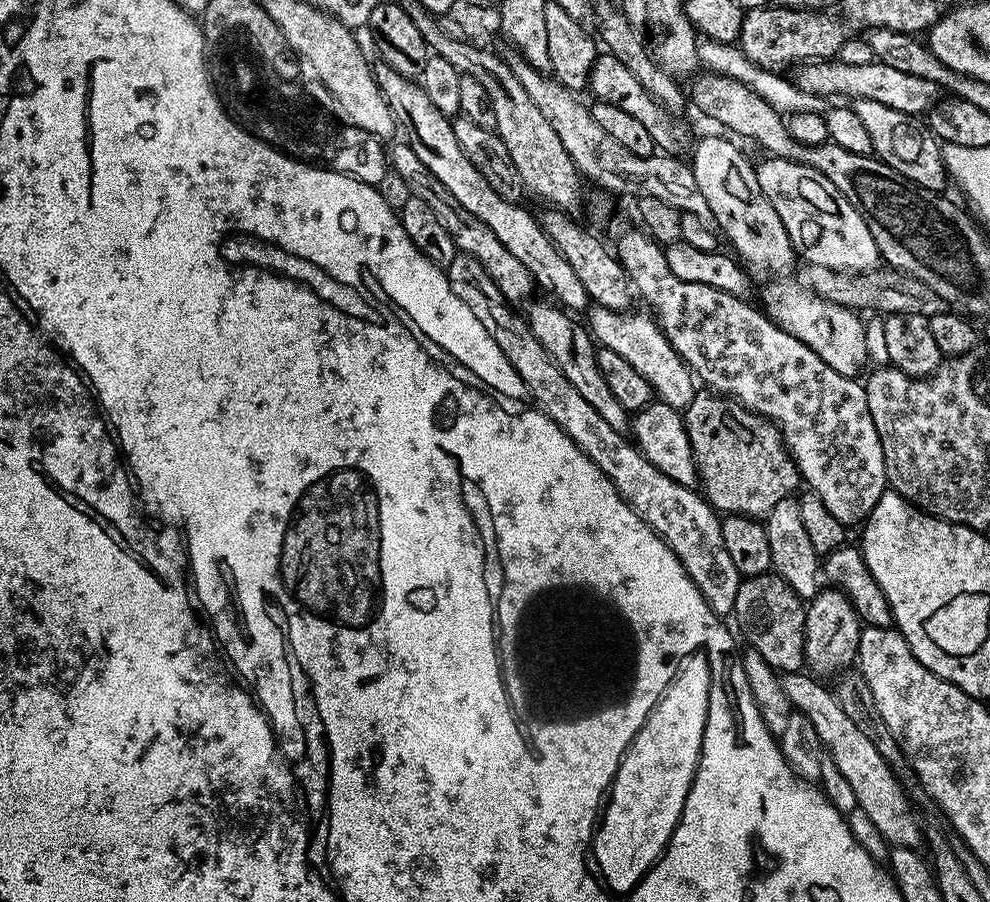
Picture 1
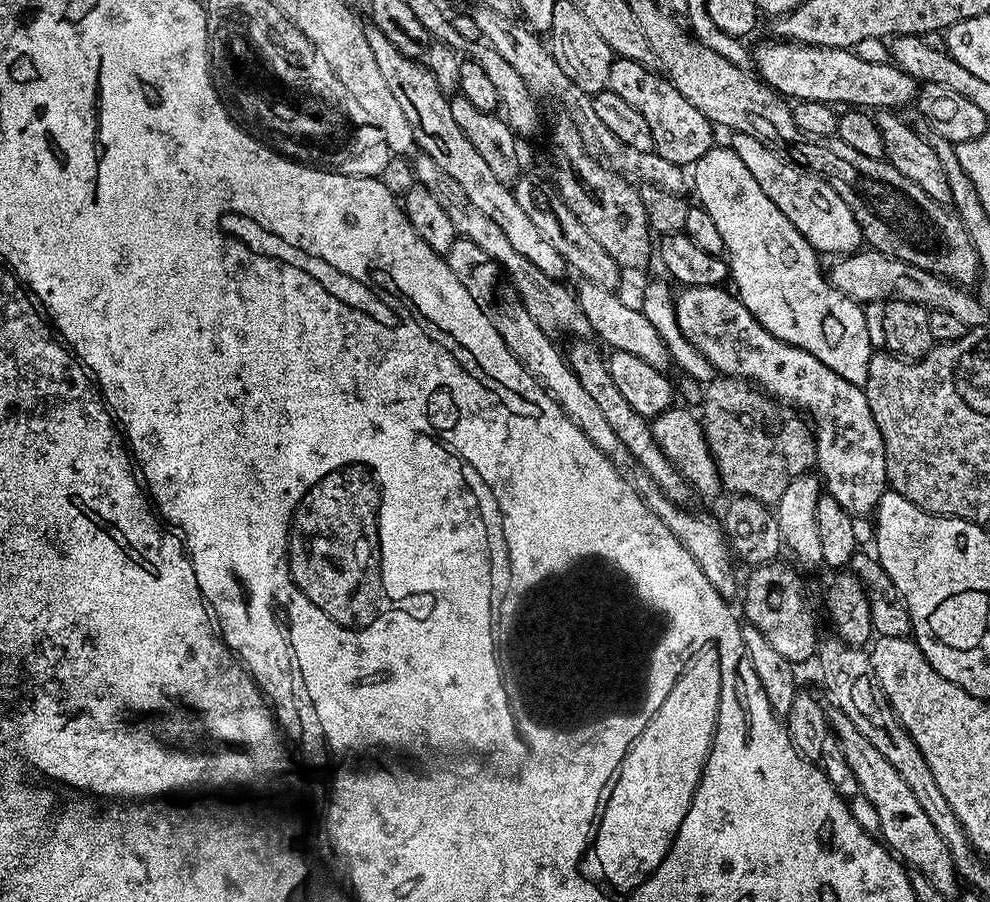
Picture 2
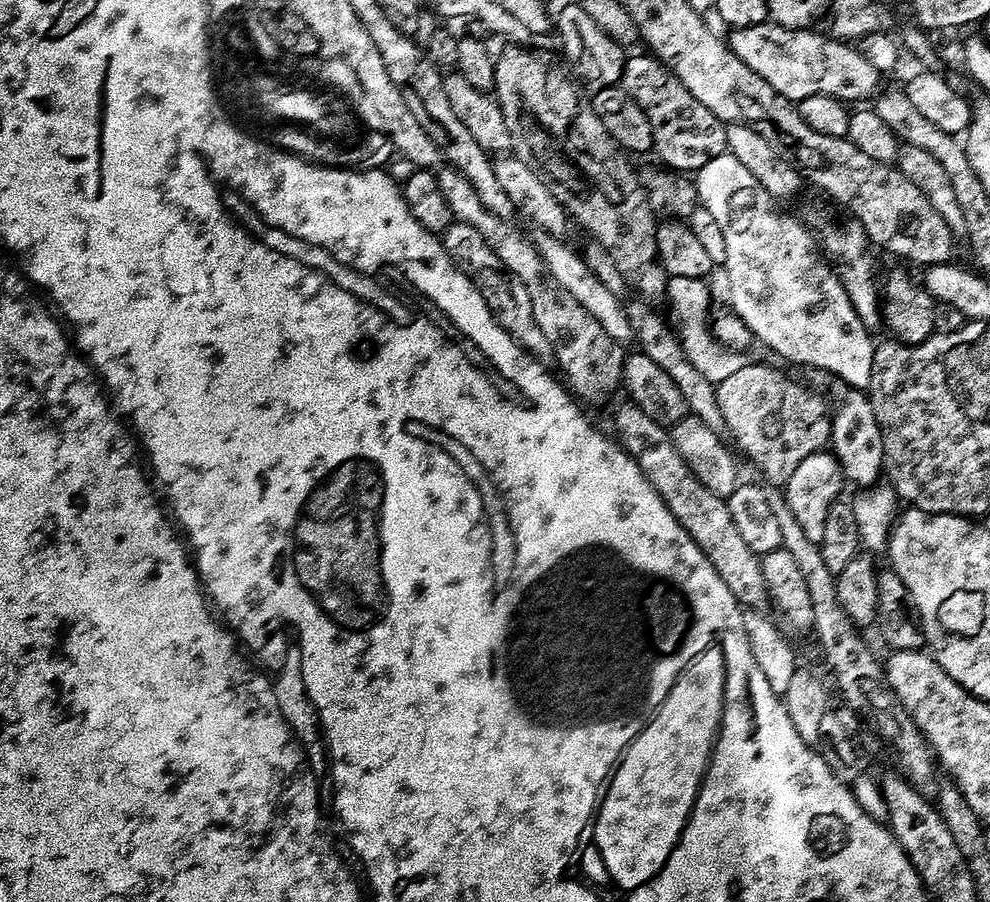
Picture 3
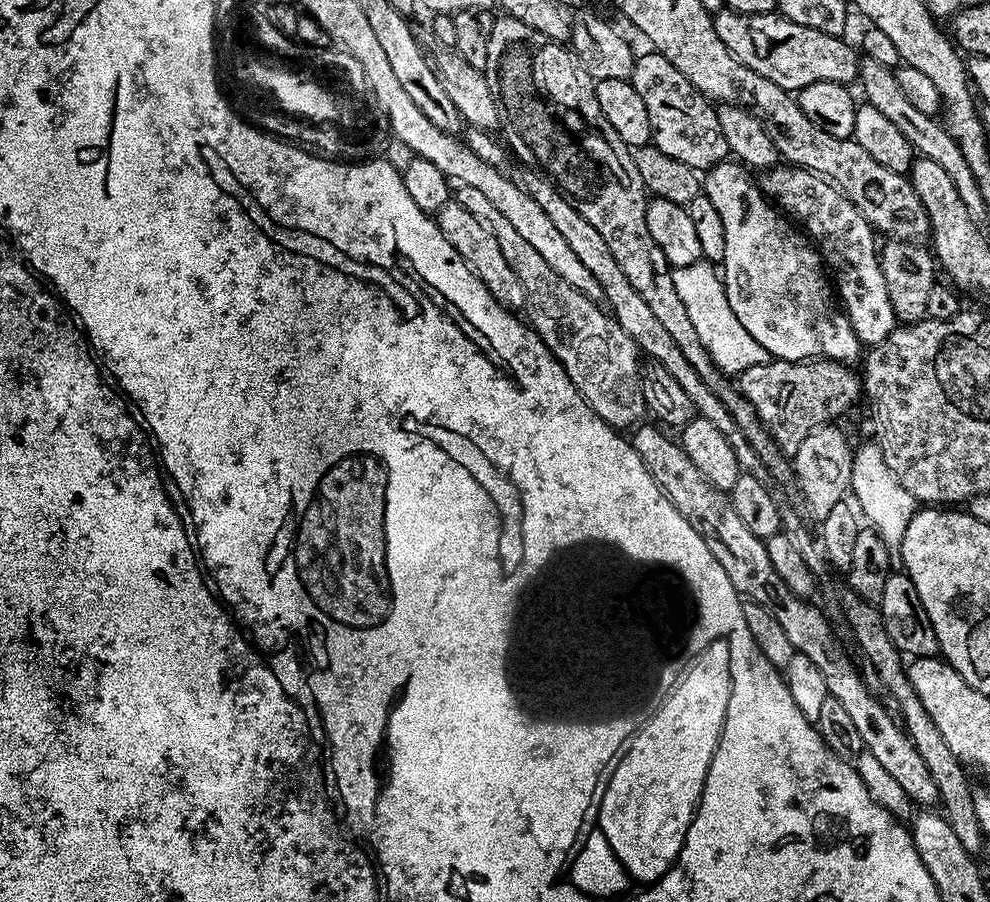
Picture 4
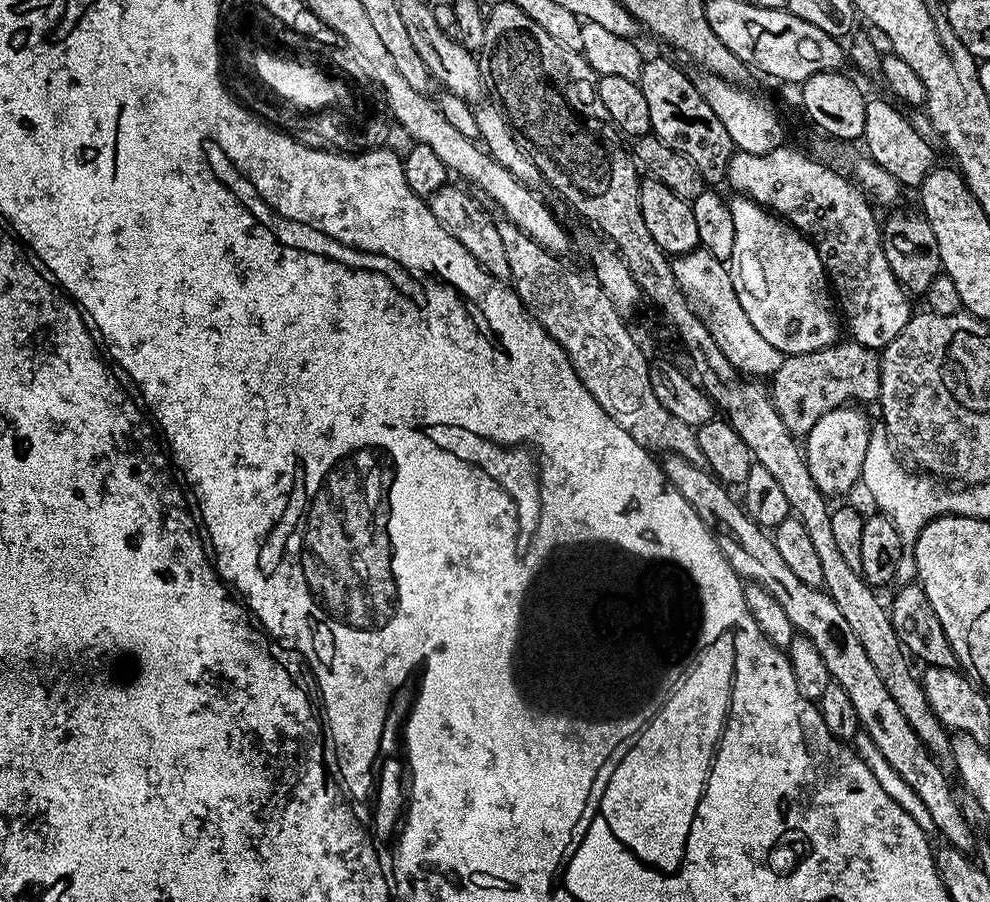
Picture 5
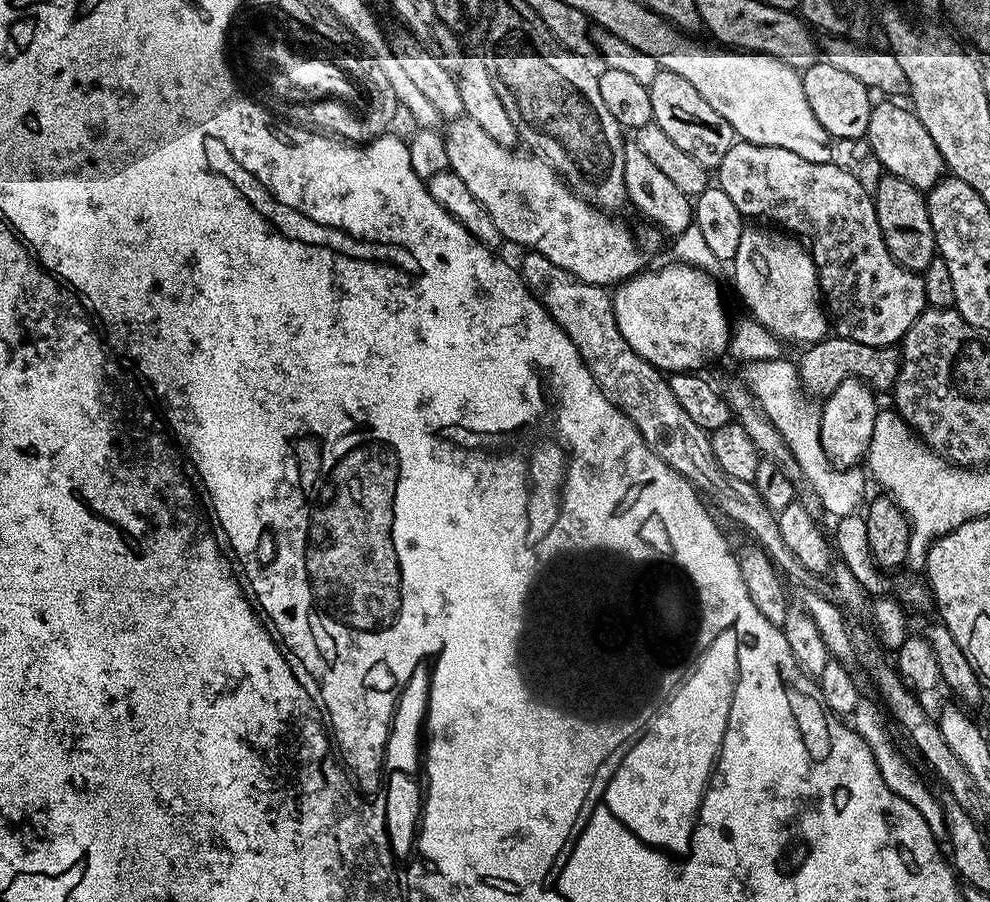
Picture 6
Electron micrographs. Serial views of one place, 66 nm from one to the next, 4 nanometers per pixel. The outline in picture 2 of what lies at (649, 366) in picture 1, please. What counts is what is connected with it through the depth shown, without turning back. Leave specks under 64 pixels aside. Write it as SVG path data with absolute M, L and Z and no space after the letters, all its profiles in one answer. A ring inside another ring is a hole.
M581 279L575 285L576 301L582 306L582 314L586 314L586 322L590 322L592 332L600 335L609 345L609 349L626 354L634 354L634 358L642 358L660 371L665 371L670 364L668 350L654 326L648 322L641 309L623 304L616 297L617 293L609 288L594 286L594 282Z

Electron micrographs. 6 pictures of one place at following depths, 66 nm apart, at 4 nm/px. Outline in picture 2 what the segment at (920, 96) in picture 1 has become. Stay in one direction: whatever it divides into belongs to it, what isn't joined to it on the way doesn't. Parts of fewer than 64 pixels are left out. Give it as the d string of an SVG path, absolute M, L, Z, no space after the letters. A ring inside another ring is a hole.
M771 38L754 48L754 68L764 83L789 101L817 100L833 106L855 106L860 110L900 110L918 95L918 81L895 64L862 62L846 48L819 48Z

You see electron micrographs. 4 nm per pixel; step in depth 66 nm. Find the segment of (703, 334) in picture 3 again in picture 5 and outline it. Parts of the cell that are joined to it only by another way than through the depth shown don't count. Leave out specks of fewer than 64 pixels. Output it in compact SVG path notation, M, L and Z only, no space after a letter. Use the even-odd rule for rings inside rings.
M704 247L673 257L670 263L675 280L683 289L684 295L703 310L711 336L731 364L745 374L753 374L761 368L775 369L778 363L777 350L751 325L746 310L738 300L737 291L734 290L729 267Z

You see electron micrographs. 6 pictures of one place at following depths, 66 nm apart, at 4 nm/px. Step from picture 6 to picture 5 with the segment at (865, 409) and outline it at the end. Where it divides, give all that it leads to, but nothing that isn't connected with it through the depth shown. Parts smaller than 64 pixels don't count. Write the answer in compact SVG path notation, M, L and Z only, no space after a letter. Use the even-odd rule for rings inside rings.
M845 406L830 410L830 414L822 414L818 422L809 430L806 443L806 459L810 478L814 478L814 486L818 488L825 498L840 496L843 492L848 492L852 487L861 483L862 462L866 462L866 446L870 446L870 434L872 433L873 421L868 421L868 416L860 406Z

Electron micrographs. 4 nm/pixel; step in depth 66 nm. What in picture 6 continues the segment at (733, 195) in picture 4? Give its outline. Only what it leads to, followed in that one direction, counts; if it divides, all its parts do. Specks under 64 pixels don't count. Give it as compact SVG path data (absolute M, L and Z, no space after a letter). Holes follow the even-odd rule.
M752 226L745 227L744 233L741 235L741 241L738 242L738 250L734 259L734 266L736 266L736 292L744 299L744 304L749 308L747 310L753 320L761 324L767 331L772 332L772 335L777 341L793 340L794 343L800 344L799 346L807 346L810 344L818 344L821 340L825 339L830 332L830 316L826 311L825 301L822 299L822 289L820 287L820 279L816 273L816 267L812 261L812 254L808 251L807 247L797 237L791 234L785 234L780 230L769 230L764 226L756 226L760 228L752 228Z

